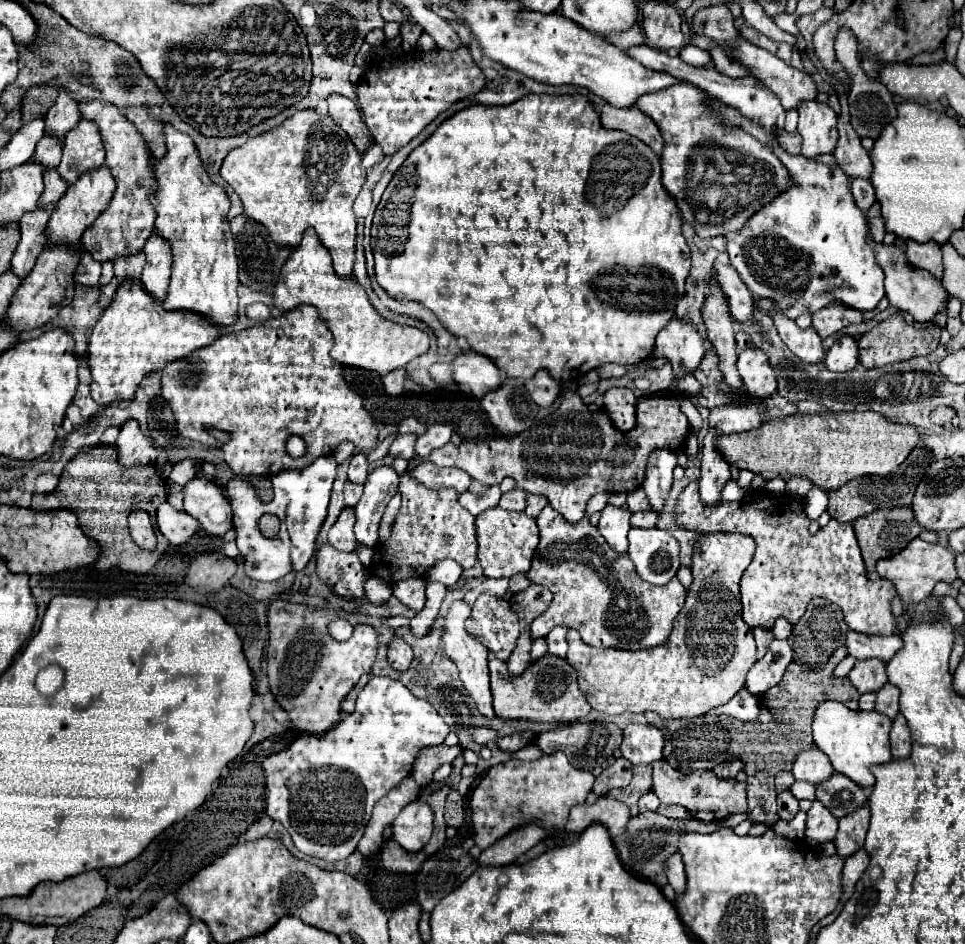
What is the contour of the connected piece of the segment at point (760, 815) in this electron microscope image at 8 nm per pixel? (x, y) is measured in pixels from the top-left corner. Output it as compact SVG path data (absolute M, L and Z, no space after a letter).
M838 648L828 664L820 670L804 670L800 664L790 664L778 686L770 688L770 694L762 694L760 718L756 722L742 722L732 716L700 716L684 720L668 720L664 732L664 758L680 772L712 770L718 762L726 762L728 756L744 760L744 770L748 774L748 820L754 824L774 826L778 822L776 814L776 792L774 776L778 772L790 772L794 758L806 750L812 742L812 720L814 710L820 702L836 700L850 710L858 710L858 690L848 678L834 678L834 666L846 658L846 648Z

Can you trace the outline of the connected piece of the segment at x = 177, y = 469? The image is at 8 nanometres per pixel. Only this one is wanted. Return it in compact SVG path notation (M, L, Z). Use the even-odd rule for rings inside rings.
M182 460L178 464L172 464L170 480L174 480L178 486L186 486L186 482L192 480L196 474L198 474L196 464L192 460Z

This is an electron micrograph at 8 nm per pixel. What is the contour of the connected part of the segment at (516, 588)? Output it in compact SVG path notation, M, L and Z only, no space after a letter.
M524 574L510 576L510 592L512 592L512 594L518 594L518 592L526 590L528 586L530 586L530 580L528 580Z

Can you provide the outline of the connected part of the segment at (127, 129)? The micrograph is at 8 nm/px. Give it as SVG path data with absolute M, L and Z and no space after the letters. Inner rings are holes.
M92 100L80 102L80 112L84 120L92 120L98 124L102 142L106 148L106 166L110 168L116 180L114 198L102 216L96 218L94 226L90 226L82 234L82 246L86 252L92 254L98 262L112 262L120 256L134 256L142 252L146 240L154 232L154 210L150 208L148 196L154 192L154 172L150 164L150 150L142 134L136 130L132 122L112 104L106 100Z

